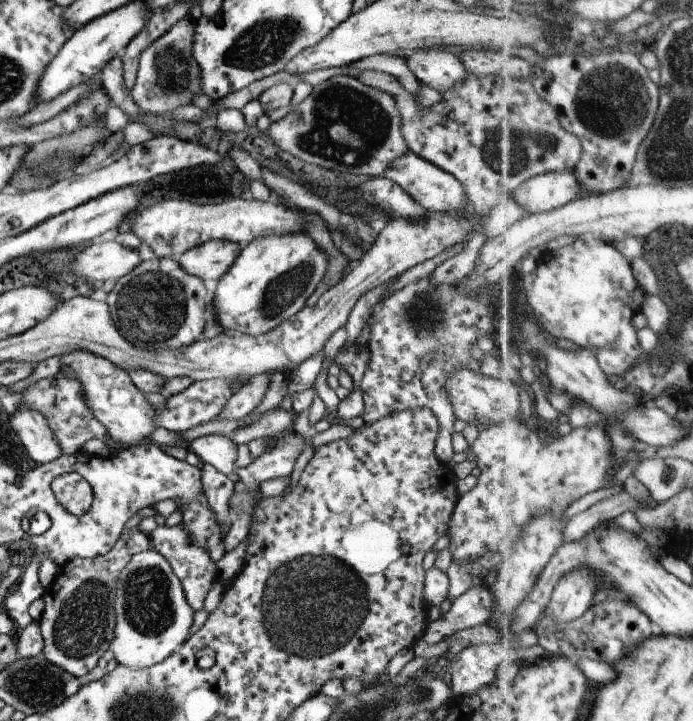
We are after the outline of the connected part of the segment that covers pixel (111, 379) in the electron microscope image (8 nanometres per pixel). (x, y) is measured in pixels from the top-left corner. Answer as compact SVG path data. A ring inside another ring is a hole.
M70 350L68 354L60 354L59 357L60 372L64 372L66 376L76 374L78 382L82 384L82 396L94 418L106 426L109 441L120 444L120 449L126 449L128 446L138 446L140 442L148 440L157 428L154 424L156 412L141 390L134 386L125 370L114 366L105 358L84 350Z

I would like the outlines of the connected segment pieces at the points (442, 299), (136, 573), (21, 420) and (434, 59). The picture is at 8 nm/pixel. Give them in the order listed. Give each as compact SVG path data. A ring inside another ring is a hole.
M422 278L406 284L402 290L392 292L390 296L378 301L372 308L372 314L366 323L370 328L370 339L366 343L370 350L370 362L360 380L360 390L364 400L360 421L372 424L392 412L430 408L440 425L440 432L435 440L435 453L443 463L448 464L456 454L452 448L452 434L455 432L454 422L457 416L454 414L444 384L452 374L456 373L456 370L468 366L474 346L479 344L487 346L493 353L507 345L501 330L498 330L498 322L494 320L494 314L488 310L487 300L460 296L454 285L432 286L429 278Z
M148 548L132 557L118 574L114 594L115 638L109 651L117 664L134 670L150 668L178 652L188 640L195 612L186 602L180 580L156 549Z
M22 406L8 416L11 428L20 438L28 456L38 464L46 464L62 456L62 448L56 442L46 418L38 410Z
M438 47L408 53L407 64L421 84L441 93L464 80L468 73L458 56Z

